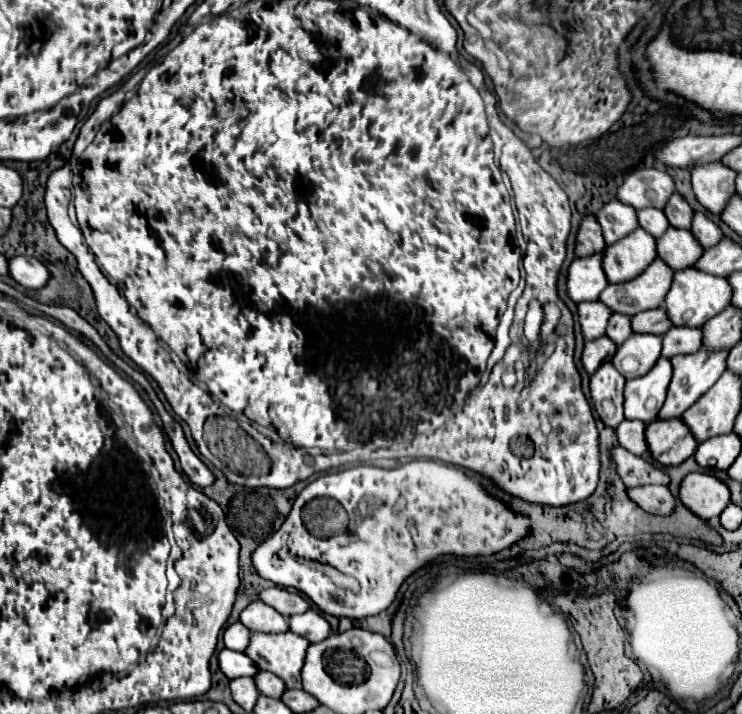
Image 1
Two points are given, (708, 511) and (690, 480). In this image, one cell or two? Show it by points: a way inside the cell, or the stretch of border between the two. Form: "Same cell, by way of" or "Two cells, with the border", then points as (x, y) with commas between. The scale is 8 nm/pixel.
Same cell, by way of (704, 510)

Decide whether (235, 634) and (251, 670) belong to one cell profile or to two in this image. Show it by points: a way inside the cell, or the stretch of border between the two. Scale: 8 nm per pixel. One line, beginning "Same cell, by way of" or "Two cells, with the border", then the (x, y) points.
Two cells, with the border (226, 648), (233, 649), (234, 651), (245, 652)

